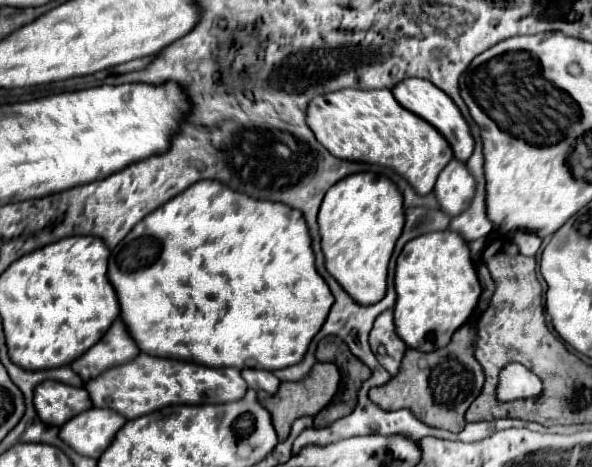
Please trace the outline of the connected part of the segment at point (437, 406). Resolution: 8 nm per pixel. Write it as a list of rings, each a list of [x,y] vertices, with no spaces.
[[[470,324],[458,328],[448,346],[434,352],[406,350],[400,364],[400,372],[384,386],[370,390],[370,400],[382,410],[402,410],[408,408],[418,420],[432,428],[460,432],[466,426],[464,414],[472,400],[480,394],[482,368],[478,366],[474,354],[474,328]]]

